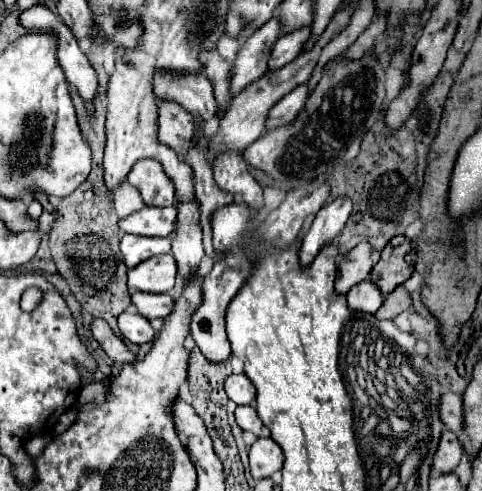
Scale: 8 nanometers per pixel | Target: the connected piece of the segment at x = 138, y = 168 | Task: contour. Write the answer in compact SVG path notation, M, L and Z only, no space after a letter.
M154 159L138 161L128 173L128 183L140 191L146 205L154 207L174 205L174 187L166 177L162 165Z

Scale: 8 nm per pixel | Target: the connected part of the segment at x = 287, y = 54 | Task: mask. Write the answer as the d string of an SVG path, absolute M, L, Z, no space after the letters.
M306 27L306 29L294 29L292 33L284 33L284 37L280 37L276 41L276 45L272 47L268 67L270 69L280 69L286 63L290 63L292 59L296 59L300 55L300 51L304 49L304 45L306 45L306 41L308 41L310 35L312 35L310 27Z

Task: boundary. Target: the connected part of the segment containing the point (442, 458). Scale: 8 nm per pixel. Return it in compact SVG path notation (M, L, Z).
M444 431L432 469L438 473L452 473L458 467L462 455L464 455L464 449L462 449L458 437L452 431Z

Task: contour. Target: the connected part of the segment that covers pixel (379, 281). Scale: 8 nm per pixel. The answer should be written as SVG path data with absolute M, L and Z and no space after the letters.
M404 235L394 237L382 251L380 261L372 269L372 281L380 287L384 295L392 293L400 283L404 283L412 273L412 265L408 265L406 255L412 253L412 241Z

